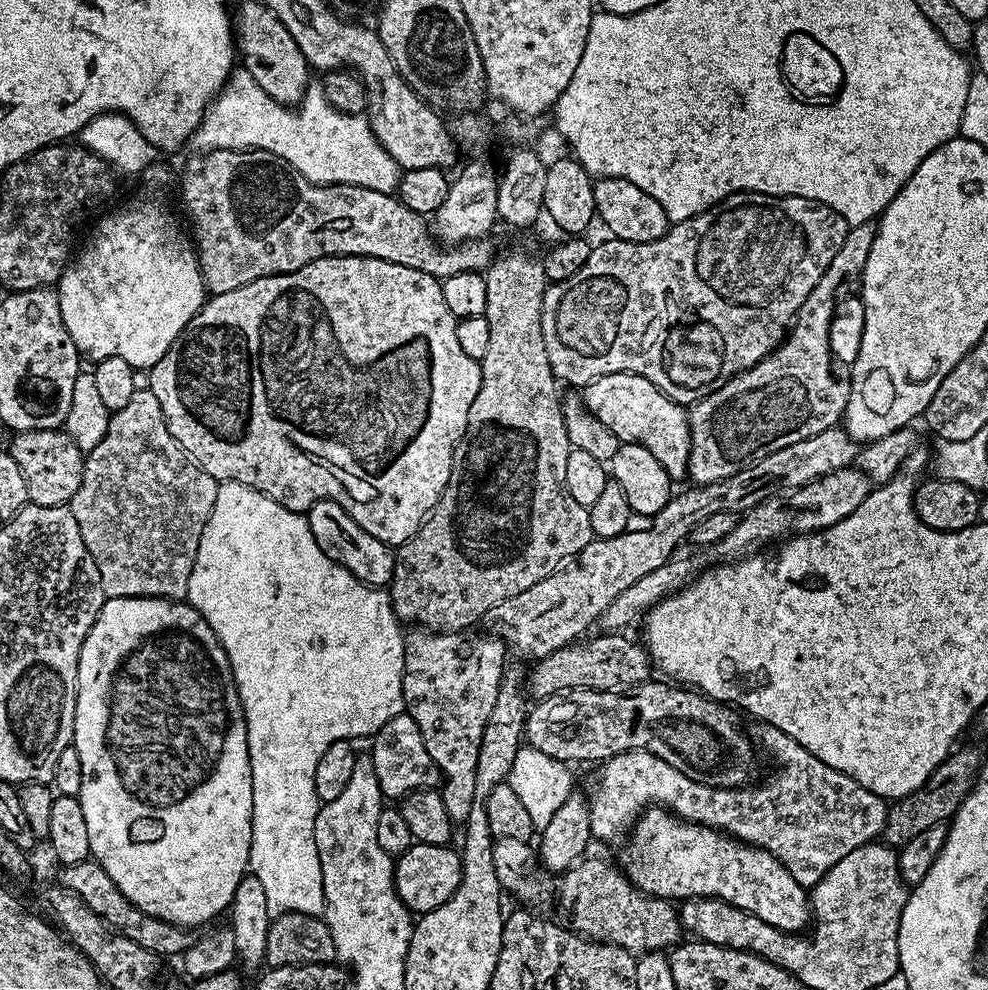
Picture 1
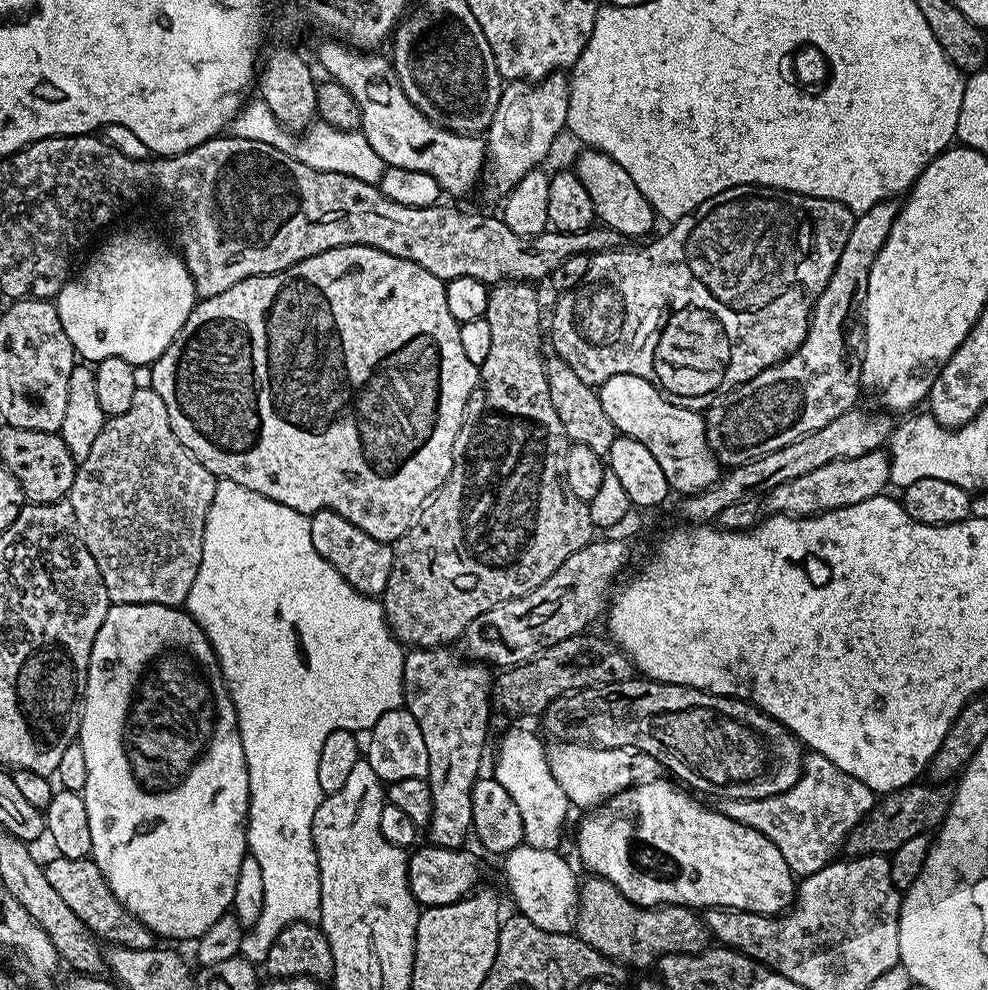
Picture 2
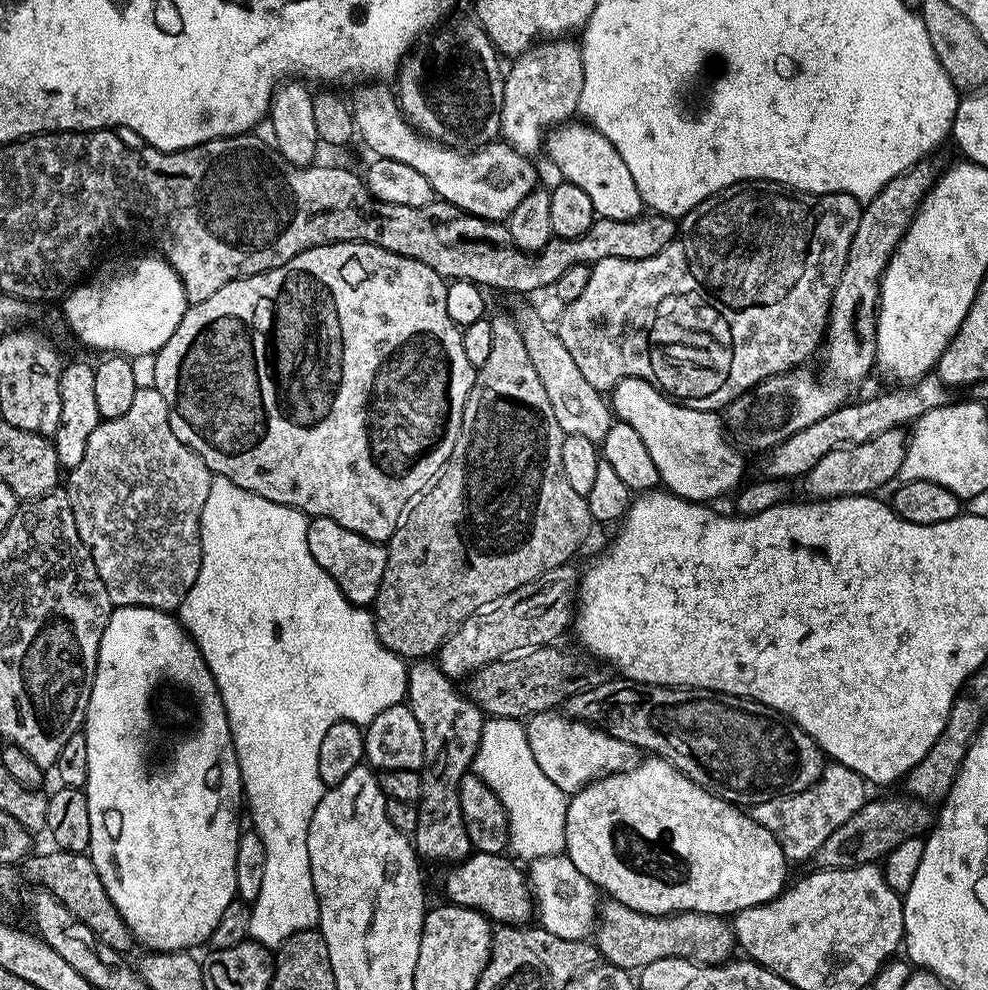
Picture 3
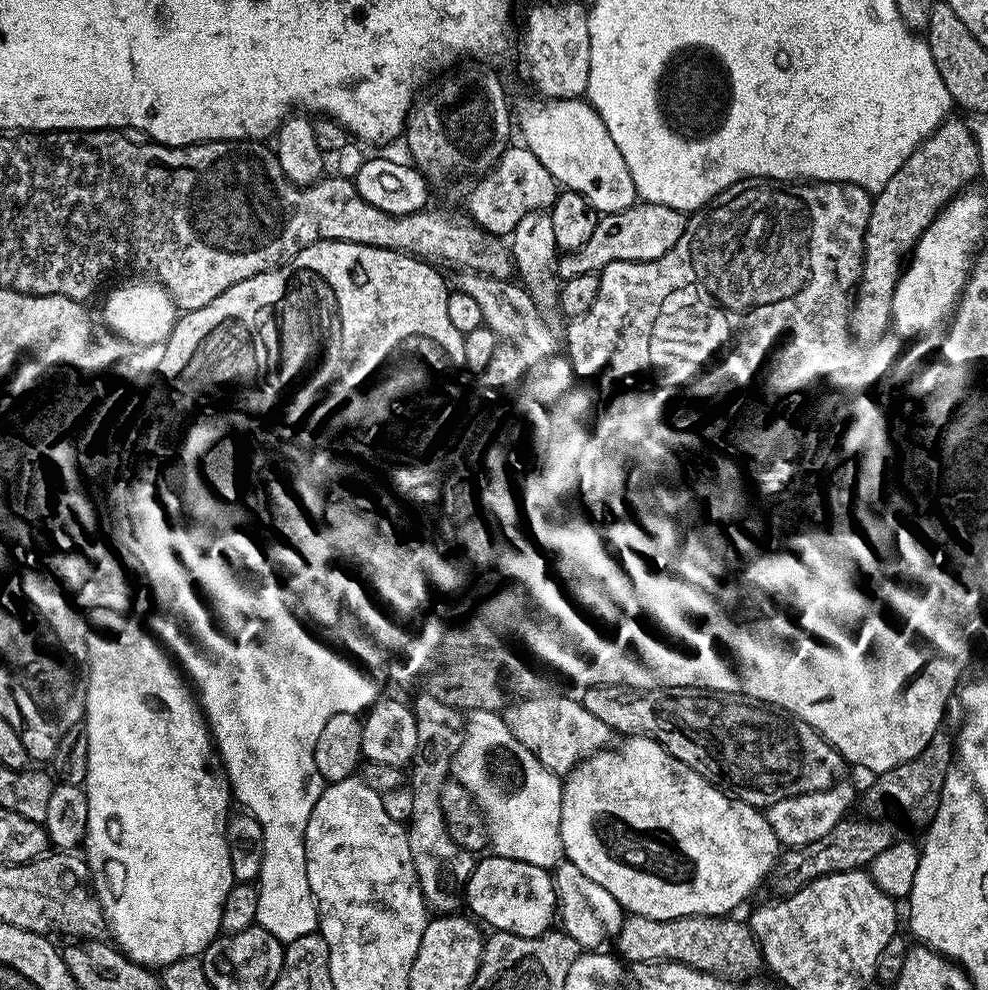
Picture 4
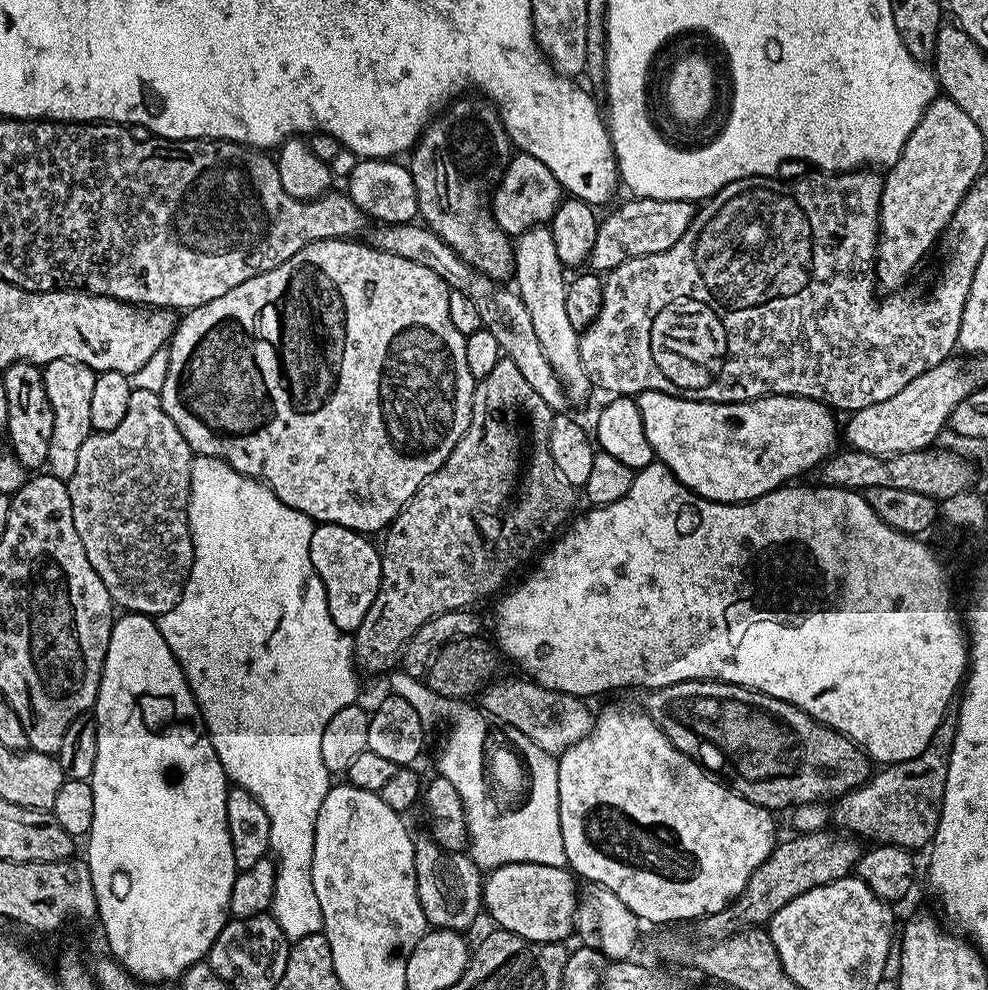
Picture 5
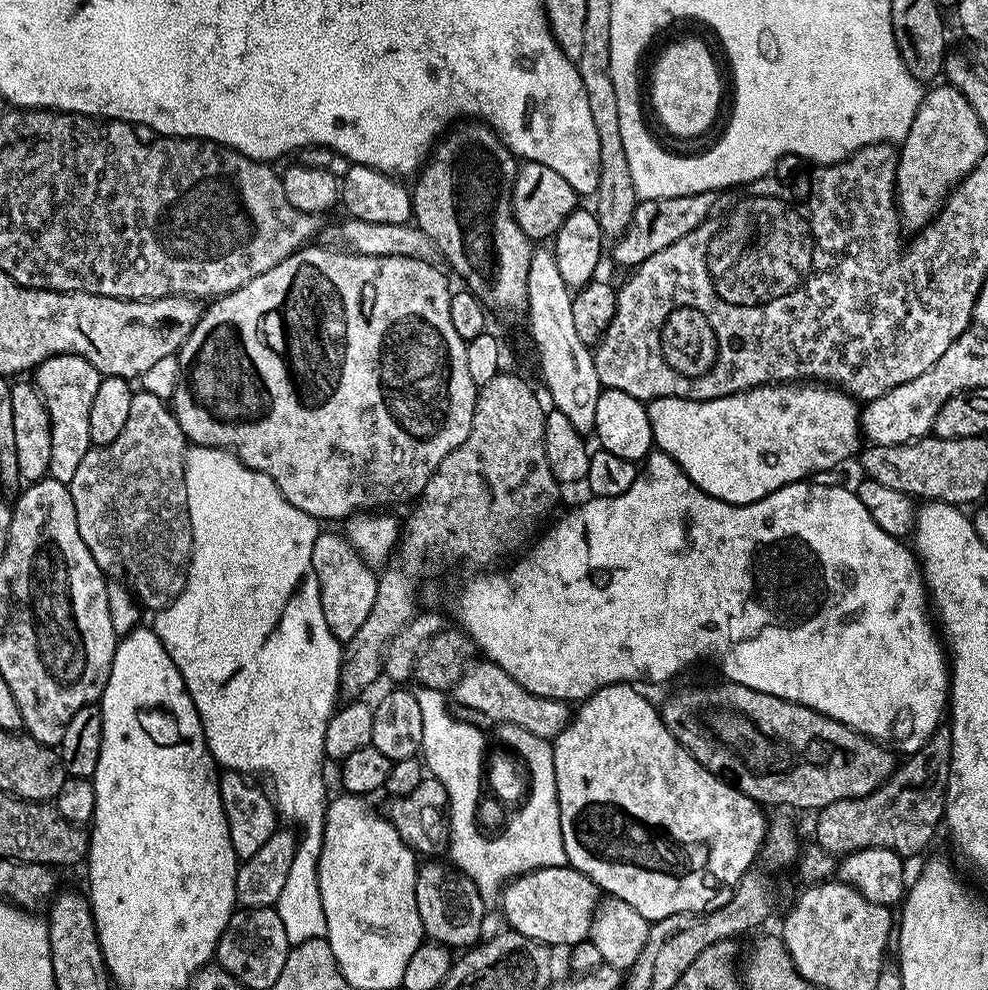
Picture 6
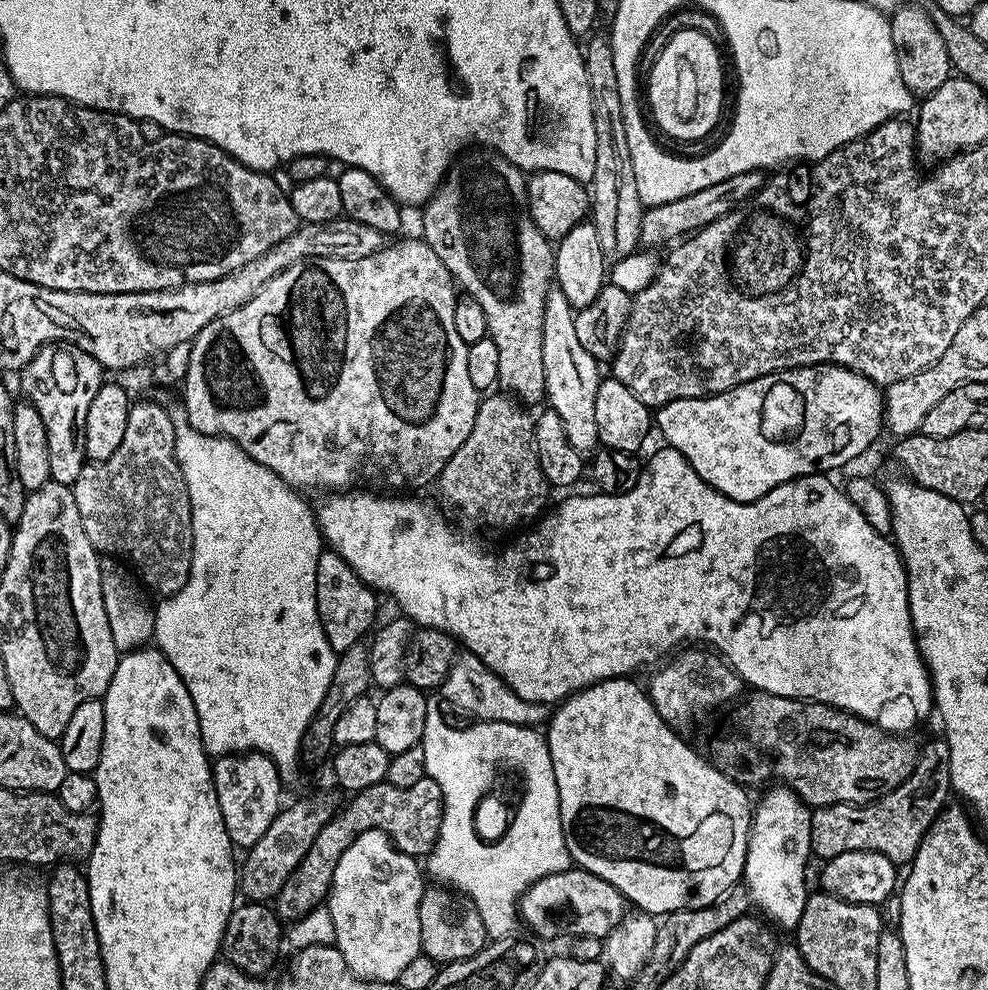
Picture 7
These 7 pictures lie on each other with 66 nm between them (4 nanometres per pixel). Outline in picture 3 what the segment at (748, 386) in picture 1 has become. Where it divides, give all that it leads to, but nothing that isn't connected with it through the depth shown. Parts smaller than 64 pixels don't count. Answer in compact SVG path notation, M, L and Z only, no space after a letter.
M921 162L911 168L910 171L904 172L898 178L894 178L894 182L890 182L885 186L879 194L874 197L873 200L867 201L863 205L860 213L860 221L858 222L858 230L854 230L854 242L850 242L850 250L846 254L846 266L842 270L842 278L838 282L838 286L834 290L832 295L832 308L828 311L828 327L826 329L826 339L822 344L822 357L824 361L820 364L820 377L812 376L811 367L801 366L792 369L791 372L783 372L781 376L771 376L766 378L759 384L758 387L750 389L748 392L744 392L737 400L732 400L728 403L727 408L723 409L722 416L728 419L727 431L733 432L736 435L736 440L744 448L765 448L765 450L771 450L786 438L790 438L794 434L798 434L798 430L806 430L806 426L814 426L814 422L818 422L818 418L826 418L826 414L830 414L834 410L838 410L843 404L849 403L850 397L848 396L852 392L852 388L856 388L864 379L868 376L868 371L873 371L876 363L876 310L880 306L880 276L886 270L889 258L894 254L894 250L900 245L900 239L908 232L908 227L912 221L913 216L916 214L917 208L920 206L920 201L924 199L924 196L931 190L933 184L936 182L937 173L932 172L931 163Z

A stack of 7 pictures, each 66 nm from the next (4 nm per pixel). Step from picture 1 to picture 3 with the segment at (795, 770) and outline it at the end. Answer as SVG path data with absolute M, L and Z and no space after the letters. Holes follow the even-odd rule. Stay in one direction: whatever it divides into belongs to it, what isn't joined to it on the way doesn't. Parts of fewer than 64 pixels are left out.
M556 710L540 712L529 717L526 722L526 731L536 768L542 770L544 779L550 781L552 785L558 786L562 794L575 794L585 785L602 776L628 772L640 764L642 759L642 750L634 746L633 743L622 742L621 739L614 738L613 735L589 724L587 721L574 720ZM828 762L824 765L824 773L809 788L792 796L775 796L761 804L751 805L750 814L758 823L766 826L766 830L770 830L774 838L778 838L786 859L790 862L811 861L818 846L822 846L822 842L826 842L826 838L830 838L830 834L834 834L838 826L850 822L850 818L858 814L858 810L866 802L864 788L866 789L866 781L854 770Z

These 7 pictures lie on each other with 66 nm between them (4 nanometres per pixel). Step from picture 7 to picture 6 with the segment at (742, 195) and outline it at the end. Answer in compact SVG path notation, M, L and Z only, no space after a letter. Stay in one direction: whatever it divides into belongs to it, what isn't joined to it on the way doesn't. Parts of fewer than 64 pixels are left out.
M699 192L698 194L682 194L674 198L640 200L630 218L630 226L626 226L626 230L621 236L615 237L613 244L616 245L613 248L611 245L610 256L612 252L613 262L621 264L625 270L631 270L646 258L658 254L658 250L666 250L666 246L674 246L679 240L686 238L686 234L690 234L690 230L702 226L702 222L713 215L712 207L716 204L716 198L718 198L716 192Z

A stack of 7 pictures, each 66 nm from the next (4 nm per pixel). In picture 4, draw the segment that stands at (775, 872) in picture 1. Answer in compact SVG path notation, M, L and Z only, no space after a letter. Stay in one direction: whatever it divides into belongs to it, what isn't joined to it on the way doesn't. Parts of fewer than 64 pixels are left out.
M624 736L621 744L609 746L603 751L596 752L592 756L580 761L566 776L562 784L560 801L562 802L562 814L560 815L560 847L563 849L567 863L578 866L586 878L594 878L598 886L610 890L614 898L619 902L625 913L633 916L645 916L651 920L673 920L683 916L722 916L727 917L760 883L771 877L772 870L777 860L782 855L780 839L774 834L767 815L761 809L755 808L737 800L735 796L729 796L715 784L711 784L706 777L698 774L698 770L690 770L686 762L674 758L668 751L649 736Z

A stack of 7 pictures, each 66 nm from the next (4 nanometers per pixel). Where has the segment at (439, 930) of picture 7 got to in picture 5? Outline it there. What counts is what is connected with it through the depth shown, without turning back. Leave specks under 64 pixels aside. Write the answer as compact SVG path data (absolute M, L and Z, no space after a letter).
M424 838L415 841L414 874L418 886L418 902L422 902L422 914L428 919L432 928L445 928L455 932L467 933L468 927L482 916L484 907L484 882L482 870L475 864L472 857L464 852L451 852L438 846L432 839Z

